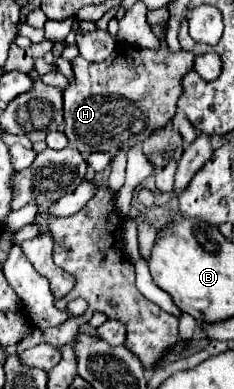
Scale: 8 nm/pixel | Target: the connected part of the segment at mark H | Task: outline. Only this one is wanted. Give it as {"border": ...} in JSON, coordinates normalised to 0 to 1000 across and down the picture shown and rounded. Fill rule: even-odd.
{"border":[[[645,67],[650,80],[684,98],[684,129],[598,129],[530,108],[496,113],[496,129],[453,149],[453,159],[376,159],[342,144],[308,154],[316,206],[274,226],[274,344],[299,375],[325,375],[359,406],[393,391],[496,396],[504,386],[547,386],[581,370],[607,370],[658,334],[692,329],[718,308],[744,303],[752,262],[778,242],[778,195],[821,180],[829,139],[803,129],[735,134],[709,113],[701,82],[709,67]]]}

